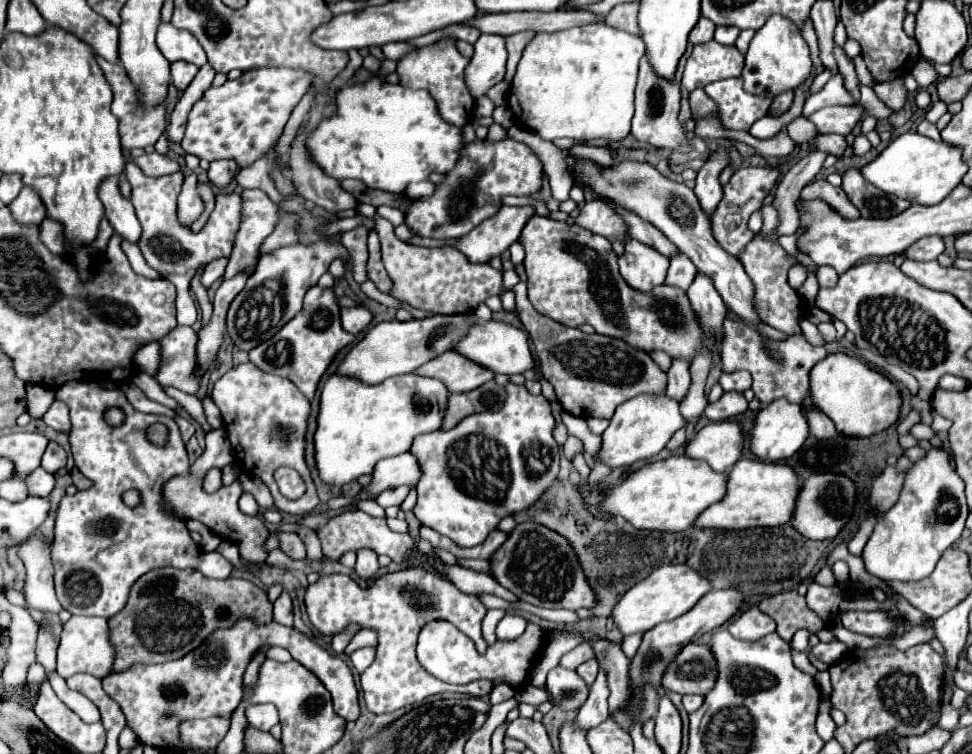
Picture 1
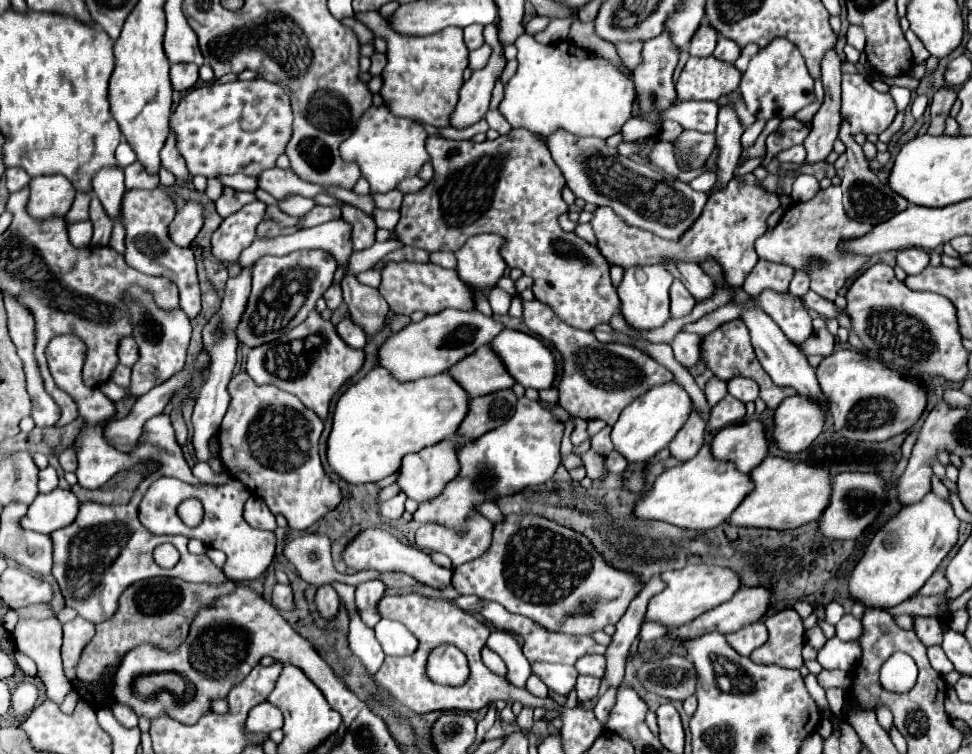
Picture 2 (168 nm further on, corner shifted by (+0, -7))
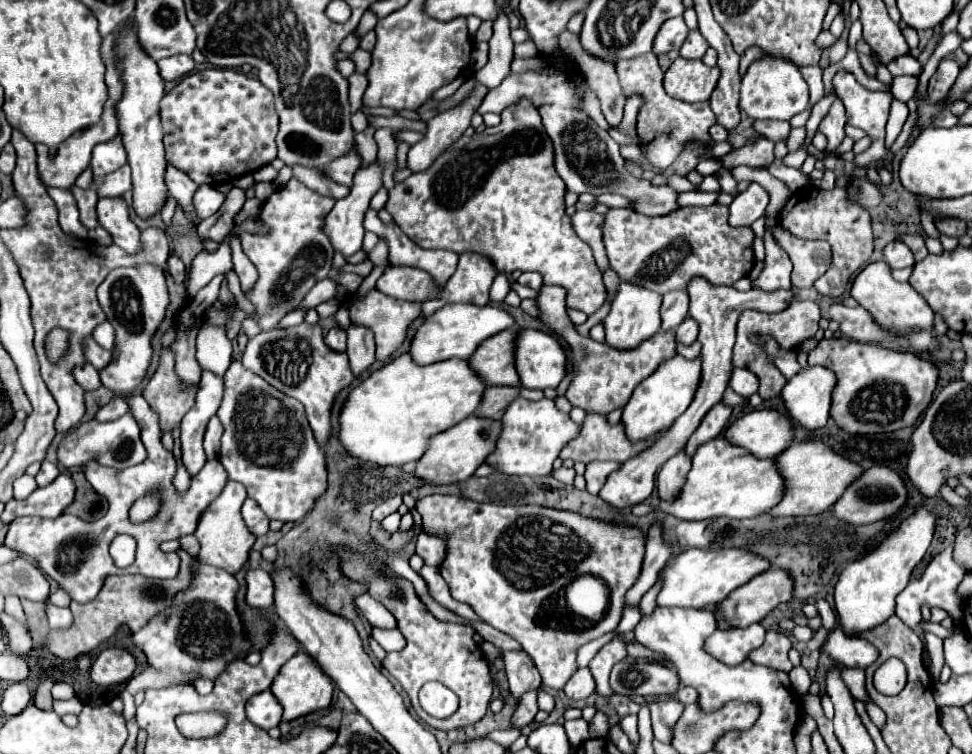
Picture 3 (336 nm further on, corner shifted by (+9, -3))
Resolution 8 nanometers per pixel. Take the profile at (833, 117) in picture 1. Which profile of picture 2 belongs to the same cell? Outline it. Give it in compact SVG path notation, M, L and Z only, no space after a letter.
M786 118L782 120L782 124L778 126L776 132L772 132L766 138L766 156L761 166L765 167L768 163L782 150L788 150L796 144L802 144L806 140L806 136L810 134L810 126L804 124L798 118Z

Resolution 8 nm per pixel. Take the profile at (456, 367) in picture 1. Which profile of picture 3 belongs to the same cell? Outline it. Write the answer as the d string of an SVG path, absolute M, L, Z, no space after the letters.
M513 326L497 336L491 336L477 348L469 358L471 366L477 368L477 374L489 384L497 386L517 386L519 374L515 368L515 338L521 332L519 326Z

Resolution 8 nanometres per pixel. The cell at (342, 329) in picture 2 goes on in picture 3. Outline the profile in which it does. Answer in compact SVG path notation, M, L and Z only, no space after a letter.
M331 328L329 334L325 336L325 344L329 348L333 348L335 352L345 352L345 346L347 346L347 332L341 330L341 328Z

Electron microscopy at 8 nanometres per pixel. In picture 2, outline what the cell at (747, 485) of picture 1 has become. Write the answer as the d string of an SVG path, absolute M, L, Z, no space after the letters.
M768 456L750 472L754 490L732 512L728 524L744 528L774 528L790 530L818 520L830 500L830 474L806 462Z

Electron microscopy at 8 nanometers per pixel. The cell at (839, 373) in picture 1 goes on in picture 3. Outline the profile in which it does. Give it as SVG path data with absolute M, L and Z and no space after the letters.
M845 336L837 338L823 338L817 346L809 352L809 366L827 364L829 370L837 372L837 388L833 392L833 408L831 418L851 434L879 434L879 432L895 432L899 428L913 426L919 414L931 404L933 390L939 380L939 370L933 362L913 354L913 352L897 352L887 350L879 344L861 344L853 342Z

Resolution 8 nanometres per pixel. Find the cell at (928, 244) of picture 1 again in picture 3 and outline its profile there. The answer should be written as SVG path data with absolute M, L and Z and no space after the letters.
M901 240L889 242L889 244L885 246L885 250L883 250L883 260L885 260L891 268L907 268L907 266L913 266L913 264L915 264L911 250L909 250Z

